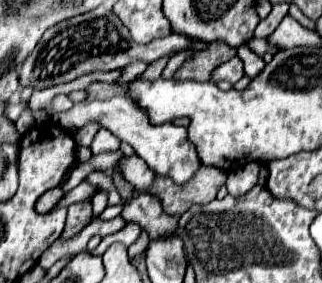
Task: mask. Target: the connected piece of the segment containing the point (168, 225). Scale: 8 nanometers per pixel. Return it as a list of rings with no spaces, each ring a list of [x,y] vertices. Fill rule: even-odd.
[[[146,191],[132,195],[128,201],[122,201],[122,217],[124,221],[134,221],[144,227],[152,237],[172,235],[176,231],[178,217],[166,215],[160,207],[160,201]]]

